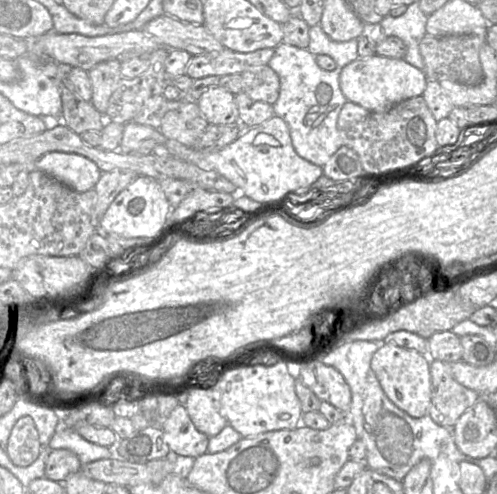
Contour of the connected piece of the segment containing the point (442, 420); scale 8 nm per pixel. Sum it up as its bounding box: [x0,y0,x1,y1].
[428,361,481,429]

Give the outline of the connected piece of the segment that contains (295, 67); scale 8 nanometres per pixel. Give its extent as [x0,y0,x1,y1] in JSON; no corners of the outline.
[269,24,359,167]

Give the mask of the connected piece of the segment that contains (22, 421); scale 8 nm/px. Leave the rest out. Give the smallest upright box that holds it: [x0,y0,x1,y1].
[7,416,42,467]

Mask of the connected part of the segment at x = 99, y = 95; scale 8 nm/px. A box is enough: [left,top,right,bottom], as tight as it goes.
[88,58,122,116]

